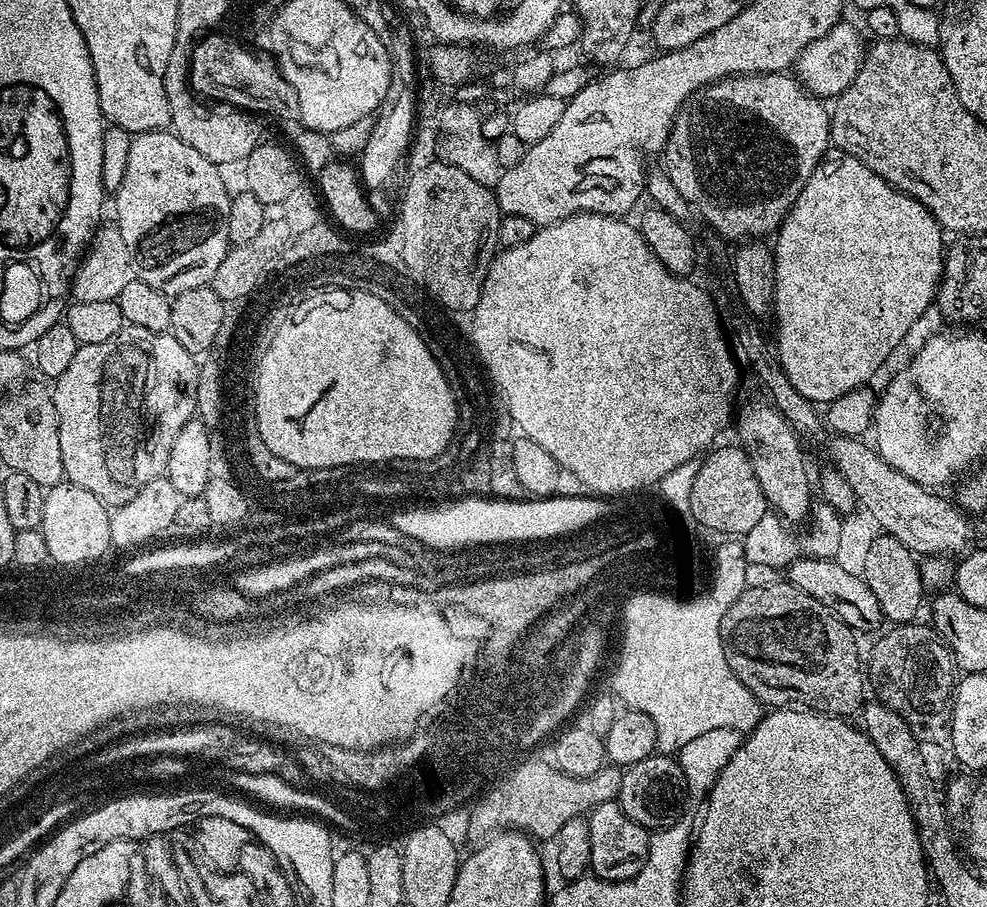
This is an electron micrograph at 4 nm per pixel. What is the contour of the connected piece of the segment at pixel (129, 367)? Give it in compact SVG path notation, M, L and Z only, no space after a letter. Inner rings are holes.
M125 324L124 328L118 330L118 334L114 334L114 338L109 338L107 342L81 344L70 366L66 366L66 370L62 370L62 374L55 377L56 388L51 389L52 401L58 414L58 430L60 431L58 442L62 450L62 466L67 483L78 486L82 490L90 490L90 494L97 496L104 505L115 509L133 500L138 490L142 490L142 486L161 479L168 470L168 459L176 439L176 429L180 428L180 424L184 423L185 417L192 411L193 392L195 392L197 380L197 369L194 364L194 360L186 352L186 346L182 346L182 342L175 340L168 332L145 330L143 326L133 324Z

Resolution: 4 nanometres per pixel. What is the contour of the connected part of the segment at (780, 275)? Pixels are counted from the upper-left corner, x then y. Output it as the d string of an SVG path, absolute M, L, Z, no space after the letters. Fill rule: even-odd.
M832 146L824 153L823 160L818 162L814 174L810 174L810 182L802 186L802 194L798 194L794 206L775 231L775 240L776 289L772 303L774 321L776 320L774 356L786 378L799 394L816 406L827 406L833 400L842 398L842 394L855 388L865 387L869 383L868 379L876 376L878 366L882 366L886 358L890 358L890 350L894 350L894 346L902 342L906 330L910 330L910 326L918 322L918 318L925 310L933 307L936 291L940 285L940 276L944 273L946 233L940 227L940 223L928 213L926 206L922 206L922 202L910 198L906 193L899 192L894 186L887 184L881 176L874 174L874 170L870 170L870 166L854 158L854 154L846 154L841 148Z

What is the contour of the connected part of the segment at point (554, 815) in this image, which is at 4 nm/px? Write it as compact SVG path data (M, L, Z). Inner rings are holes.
M540 760L522 764L513 767L504 780L508 781L473 810L472 824L478 831L492 834L497 830L519 830L537 841L551 841L570 818L591 813L599 804L616 800L620 795L622 772L616 766L600 768L598 774L590 774L590 778L576 778Z

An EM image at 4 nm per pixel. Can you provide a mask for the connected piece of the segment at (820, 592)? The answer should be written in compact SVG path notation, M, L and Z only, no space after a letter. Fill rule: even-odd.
M806 557L798 559L786 568L787 583L810 594L810 598L822 602L822 606L829 608L853 632L857 634L872 632L884 620L882 610L878 606L878 598L874 598L870 586L866 586L863 575L856 573L855 576L850 569L843 568L839 562L840 560L836 558Z

